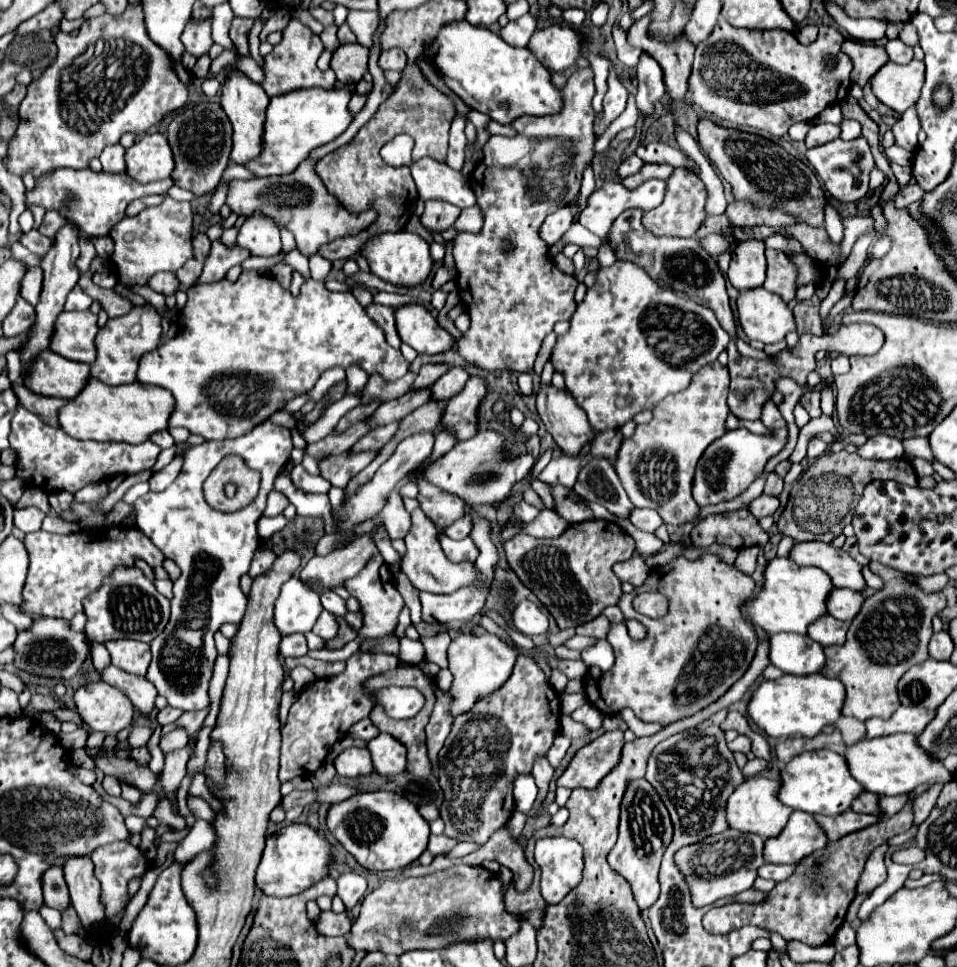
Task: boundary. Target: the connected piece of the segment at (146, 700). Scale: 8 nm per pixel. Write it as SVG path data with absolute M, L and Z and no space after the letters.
M110 665L104 669L102 679L106 683L110 683L112 687L120 689L124 695L128 695L128 699L140 711L142 717L152 715L154 699L156 699L156 687L152 683L148 683L146 677L136 677L136 675L124 673L122 669L116 669L114 665Z

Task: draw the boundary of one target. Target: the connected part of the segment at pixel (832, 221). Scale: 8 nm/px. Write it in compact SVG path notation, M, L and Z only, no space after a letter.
M830 203L826 205L826 231L828 231L828 241L832 245L842 243L842 219Z

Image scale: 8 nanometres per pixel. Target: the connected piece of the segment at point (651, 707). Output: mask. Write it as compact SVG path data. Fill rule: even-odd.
M702 555L696 561L690 561L686 557L676 557L670 563L652 569L646 583L642 587L636 587L632 593L624 593L618 603L618 607L624 613L624 619L638 619L648 627L648 637L638 643L630 639L626 631L626 623L618 623L610 627L606 639L614 649L616 661L610 671L598 675L598 679L594 681L596 689L590 689L588 683L586 695L590 703L596 705L604 715L612 715L624 707L630 707L642 721L668 725L672 721L678 721L680 717L688 717L704 709L704 705L710 705L712 701L722 697L722 693L726 693L726 689L730 689L746 673L756 653L758 635L754 631L754 625L742 615L742 605L754 595L754 587L756 583L752 577L744 575L736 567L726 565L716 555ZM642 591L660 591L668 595L672 601L672 611L668 611L660 619L650 619L646 615L636 613L632 609L632 599Z

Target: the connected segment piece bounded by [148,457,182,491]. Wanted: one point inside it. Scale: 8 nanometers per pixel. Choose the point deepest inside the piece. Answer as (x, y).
(160, 480)

